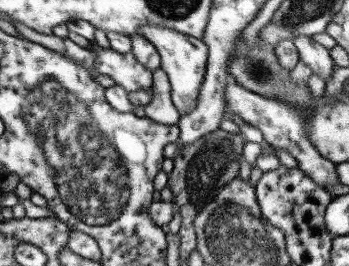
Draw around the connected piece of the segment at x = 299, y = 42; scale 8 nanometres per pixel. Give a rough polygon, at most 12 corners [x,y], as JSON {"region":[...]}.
{"region":[[293,36],[298,60],[327,82],[333,67],[327,48]]}

